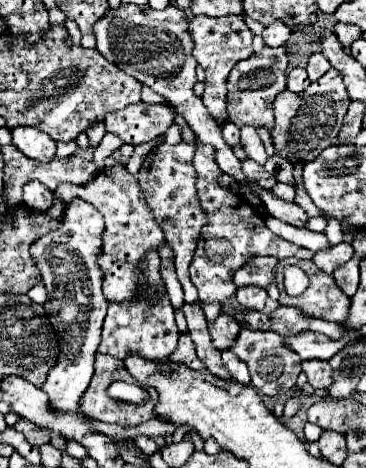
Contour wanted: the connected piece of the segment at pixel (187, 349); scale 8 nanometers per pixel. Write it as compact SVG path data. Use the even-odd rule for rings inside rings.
M181 335L179 345L177 345L175 353L171 353L169 361L179 363L179 365L187 365L189 369L197 369L197 371L203 371L203 369L205 369L203 361L201 361L201 359L197 357L197 353L195 353L195 345L191 345L189 335Z

